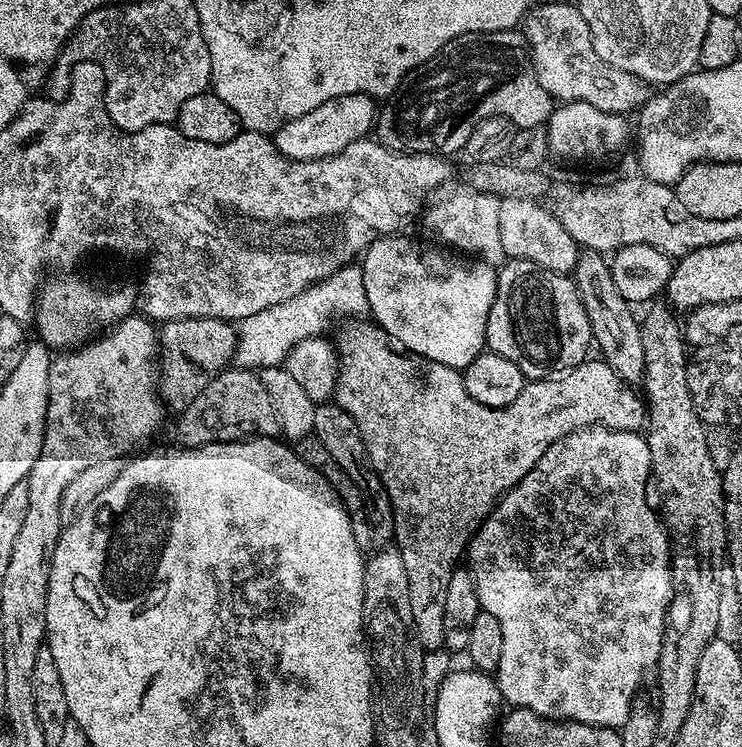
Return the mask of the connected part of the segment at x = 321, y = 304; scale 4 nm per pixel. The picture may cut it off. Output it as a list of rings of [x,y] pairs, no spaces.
[[[353,262],[333,274],[330,278],[320,280],[312,284],[302,294],[282,302],[278,306],[270,306],[266,310],[258,310],[258,314],[250,314],[238,324],[238,343],[236,346],[235,363],[242,368],[259,370],[261,368],[275,368],[283,365],[284,359],[298,346],[298,342],[306,342],[308,338],[324,336],[327,333],[328,323],[332,316],[352,316],[348,318],[360,318],[368,312],[368,299],[366,298],[366,286],[362,282],[362,270],[360,264]]]

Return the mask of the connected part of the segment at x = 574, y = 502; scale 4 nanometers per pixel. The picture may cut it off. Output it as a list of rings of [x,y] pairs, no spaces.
[[[593,426],[590,428],[579,428],[576,432],[566,434],[558,442],[554,442],[554,446],[550,446],[546,450],[546,454],[542,454],[542,458],[534,466],[534,470],[530,470],[530,474],[526,474],[526,478],[522,478],[522,482],[518,482],[512,488],[509,488],[496,507],[492,509],[492,513],[484,517],[482,523],[477,527],[475,536],[472,537],[467,549],[466,560],[470,565],[470,571],[476,577],[476,589],[478,590],[478,602],[481,609],[490,614],[494,614],[494,618],[498,618],[498,626],[502,626],[502,658],[499,666],[496,667],[494,679],[496,687],[500,689],[500,695],[505,705],[512,708],[529,708],[532,712],[537,712],[539,716],[546,716],[550,720],[557,722],[571,722],[574,724],[589,724],[595,728],[611,728],[613,730],[623,729],[627,723],[629,716],[634,711],[632,699],[636,696],[636,687],[640,684],[640,679],[647,674],[648,671],[655,669],[660,663],[661,656],[664,655],[666,647],[666,633],[670,628],[670,609],[674,603],[674,577],[672,575],[672,545],[670,543],[670,533],[666,527],[665,521],[661,519],[654,509],[648,505],[648,484],[650,488],[650,477],[652,476],[650,449],[647,445],[645,437],[639,431],[635,432],[619,432],[617,428],[602,428]]]

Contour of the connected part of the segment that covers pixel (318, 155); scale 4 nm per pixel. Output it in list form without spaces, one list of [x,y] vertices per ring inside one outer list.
[[[343,96],[330,102],[322,102],[318,110],[302,114],[302,118],[287,120],[274,132],[276,151],[291,160],[321,160],[338,154],[350,146],[350,142],[365,139],[373,131],[378,120],[378,108],[375,108],[371,96]]]

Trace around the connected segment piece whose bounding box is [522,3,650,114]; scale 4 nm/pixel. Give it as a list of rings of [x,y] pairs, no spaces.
[[[575,3],[544,4],[538,8],[527,17],[522,31],[528,38],[538,82],[542,82],[557,101],[589,103],[598,110],[619,114],[643,109],[650,99],[649,85],[634,74],[626,74],[626,70],[618,70],[610,66],[610,62],[602,62],[602,58],[598,58],[590,26],[586,26],[586,18],[582,18]]]

